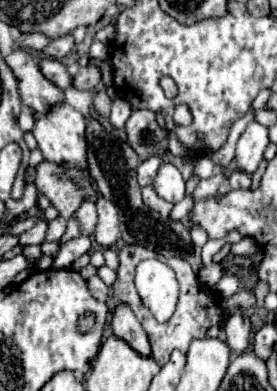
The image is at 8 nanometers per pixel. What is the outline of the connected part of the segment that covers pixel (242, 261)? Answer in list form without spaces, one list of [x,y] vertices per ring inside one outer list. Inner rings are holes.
[[[228,254],[222,262],[224,266],[224,276],[238,276],[242,282],[242,288],[248,292],[254,292],[258,284],[258,264],[254,264],[252,256],[234,256]]]

